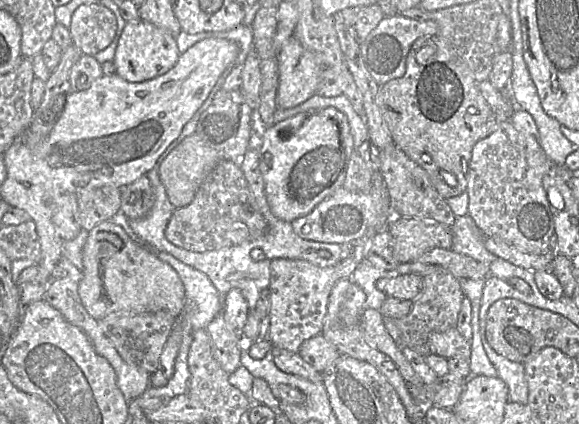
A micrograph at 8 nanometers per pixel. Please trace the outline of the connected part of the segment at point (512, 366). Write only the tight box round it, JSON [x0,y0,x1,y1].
[480,335,528,403]

